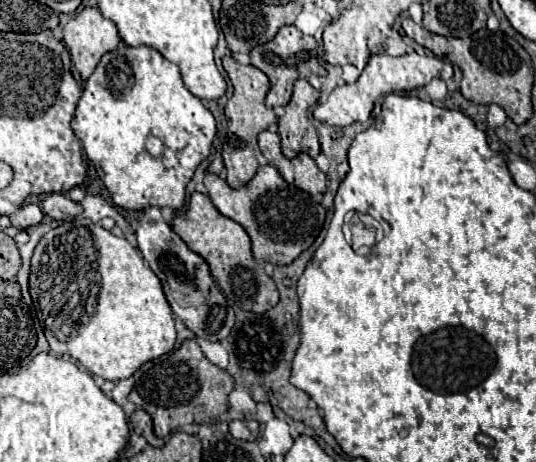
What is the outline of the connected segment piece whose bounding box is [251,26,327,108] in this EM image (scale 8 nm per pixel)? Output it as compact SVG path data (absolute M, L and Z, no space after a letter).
M283 26L271 42L257 46L251 52L251 64L255 68L259 68L261 72L265 72L269 82L271 82L271 90L269 90L269 94L265 98L265 104L269 108L285 106L289 102L293 82L297 78L307 78L309 74L317 74L317 76L327 74L325 68L321 68L321 64L317 62L317 42L315 42L315 38L301 34L295 26Z

